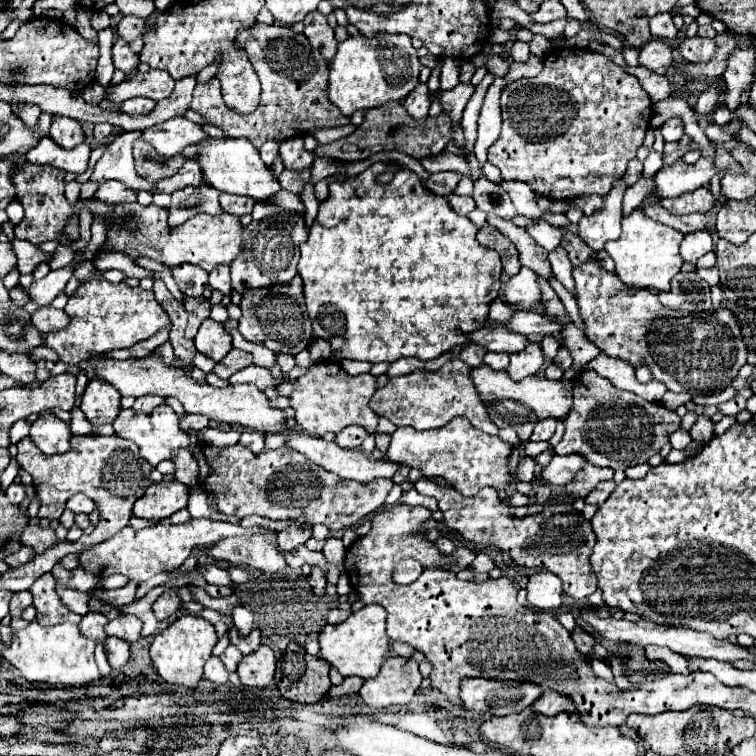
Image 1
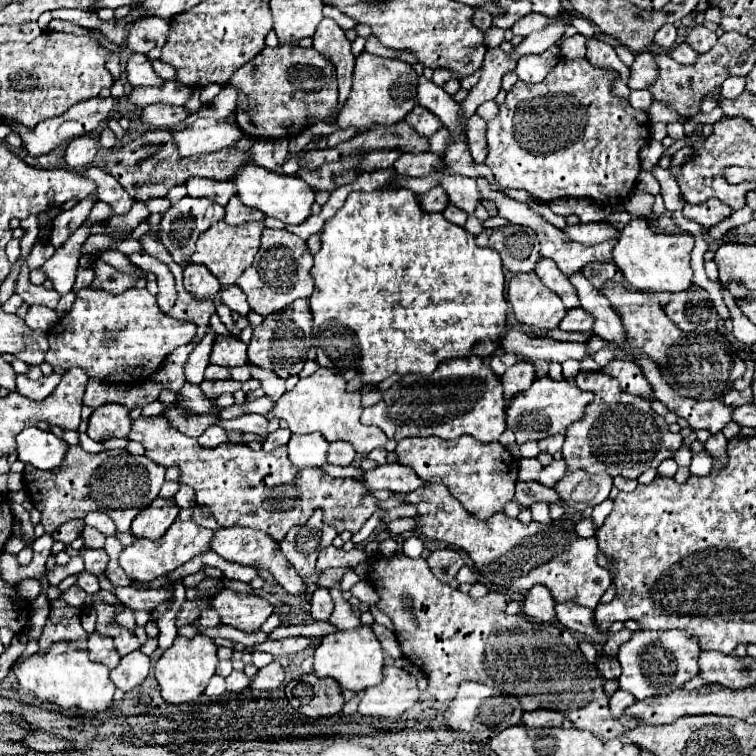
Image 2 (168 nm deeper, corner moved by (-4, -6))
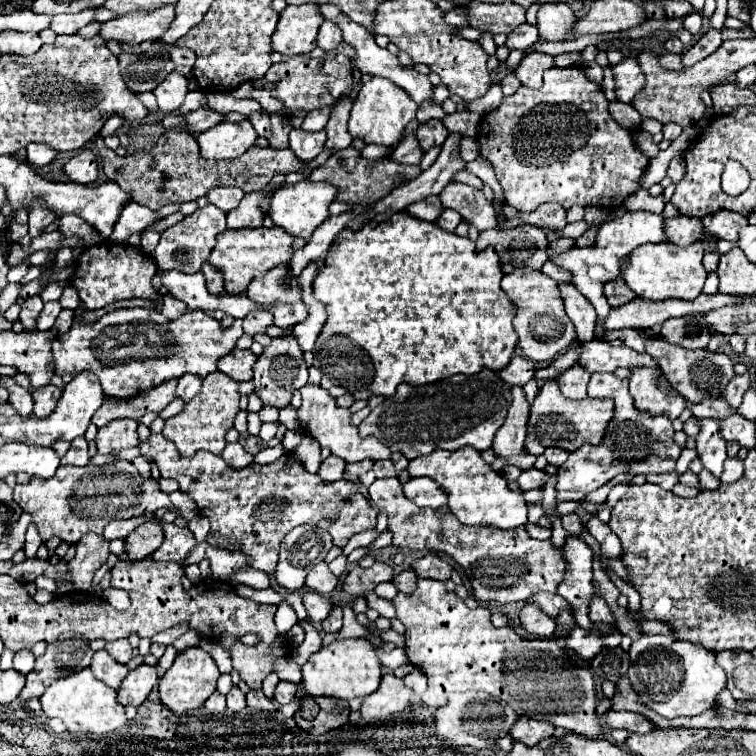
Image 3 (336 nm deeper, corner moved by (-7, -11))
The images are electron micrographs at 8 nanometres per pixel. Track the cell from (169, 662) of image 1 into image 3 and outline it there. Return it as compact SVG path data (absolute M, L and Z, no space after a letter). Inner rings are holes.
M191 647L175 657L175 663L171 669L159 679L159 697L165 707L169 707L175 715L187 713L191 709L203 707L203 703L215 693L217 689L217 679L219 679L219 669L211 655L203 651L201 647Z

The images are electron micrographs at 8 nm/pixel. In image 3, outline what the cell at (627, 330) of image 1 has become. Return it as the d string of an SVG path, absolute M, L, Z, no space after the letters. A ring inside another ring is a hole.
M655 337L655 339L647 341L647 353L657 359L659 367L663 369L665 377L669 379L669 385L677 393L681 393L689 403L699 403L699 401L703 401L707 397L711 397L711 399L721 397L721 391L725 389L725 385L735 375L733 373L733 361L731 361L729 355L711 353L707 349L697 349L697 351L681 349L681 347L669 345L661 337Z

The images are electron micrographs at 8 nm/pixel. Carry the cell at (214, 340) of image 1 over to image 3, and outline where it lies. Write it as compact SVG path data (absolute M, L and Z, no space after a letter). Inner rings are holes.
M231 351L229 355L219 359L219 371L229 375L233 381L251 381L253 379L253 363L257 361L257 355L251 351Z

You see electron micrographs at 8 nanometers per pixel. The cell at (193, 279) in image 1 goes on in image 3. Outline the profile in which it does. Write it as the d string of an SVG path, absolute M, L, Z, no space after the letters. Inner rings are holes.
M205 263L205 265L201 267L201 271L205 273L209 293L213 293L213 295L223 295L223 293L225 293L225 287L223 287L223 275L221 275L213 265L209 265L209 263Z

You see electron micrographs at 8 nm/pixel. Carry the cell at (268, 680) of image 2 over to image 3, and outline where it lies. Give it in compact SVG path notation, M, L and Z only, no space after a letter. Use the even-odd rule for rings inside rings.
M281 681L275 689L275 701L285 705L285 703L291 703L295 699L295 693L297 693L297 687L293 683L287 683L287 681Z

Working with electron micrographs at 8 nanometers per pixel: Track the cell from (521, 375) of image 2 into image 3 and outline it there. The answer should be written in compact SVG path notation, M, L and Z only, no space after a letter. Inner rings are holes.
M513 387L513 405L503 427L497 431L493 439L495 455L503 457L507 465L515 465L519 469L529 469L535 463L533 455L527 455L523 445L527 437L527 419L529 419L529 405L525 401L525 393L521 387Z

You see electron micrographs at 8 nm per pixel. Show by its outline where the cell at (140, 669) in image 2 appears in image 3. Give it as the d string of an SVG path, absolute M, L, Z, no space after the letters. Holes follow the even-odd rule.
M141 665L133 671L129 671L129 675L125 677L125 681L121 683L119 691L117 691L117 699L121 705L133 705L139 707L149 691L155 687L157 683L157 669L149 667L149 665Z

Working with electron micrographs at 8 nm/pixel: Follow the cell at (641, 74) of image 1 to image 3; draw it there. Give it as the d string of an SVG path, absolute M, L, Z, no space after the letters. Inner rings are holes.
M728 161L721 177L723 192L738 196L749 187L750 181L750 175L743 165L737 161Z

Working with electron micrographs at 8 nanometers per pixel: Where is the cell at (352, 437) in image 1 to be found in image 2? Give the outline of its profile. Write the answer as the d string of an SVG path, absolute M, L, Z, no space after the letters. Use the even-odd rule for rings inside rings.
M334 442L334 444L330 444L330 448L328 448L328 464L350 466L354 458L356 458L354 448L348 446L348 442Z

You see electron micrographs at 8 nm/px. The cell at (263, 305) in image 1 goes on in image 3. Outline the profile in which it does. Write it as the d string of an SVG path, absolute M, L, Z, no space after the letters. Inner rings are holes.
M287 329L285 337L277 337L271 341L269 347L265 347L265 351L263 351L263 355L259 355L253 371L255 371L255 377L253 377L255 393L261 397L263 405L277 407L277 409L291 405L293 391L301 389L307 383L307 367L303 361L303 351L297 345L295 337L291 335L291 329Z

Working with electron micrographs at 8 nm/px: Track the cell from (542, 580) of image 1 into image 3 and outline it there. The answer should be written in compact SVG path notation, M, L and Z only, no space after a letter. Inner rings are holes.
M525 605L519 613L519 621L521 621L521 627L529 635L539 637L539 639L549 639L555 633L555 621L549 619L549 615L545 615L535 605Z

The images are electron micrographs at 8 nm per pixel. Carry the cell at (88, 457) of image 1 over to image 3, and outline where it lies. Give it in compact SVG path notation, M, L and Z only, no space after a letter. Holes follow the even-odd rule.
M117 461L111 465L59 465L53 479L33 477L27 485L15 485L15 501L31 515L31 523L37 527L41 541L57 535L61 541L77 543L85 533L93 531L103 535L109 521L139 517L165 507L173 513L179 509L171 503L169 495L159 489L157 481L147 481L139 475L133 463Z

